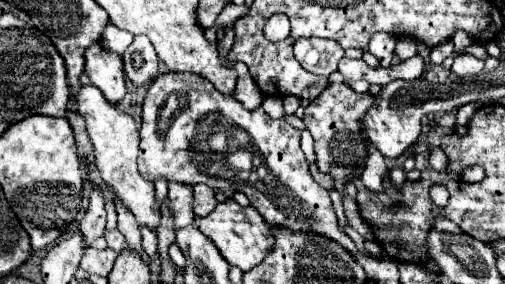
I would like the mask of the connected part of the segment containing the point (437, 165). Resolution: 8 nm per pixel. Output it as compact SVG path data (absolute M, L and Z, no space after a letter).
M432 150L430 152L430 166L434 168L434 170L438 170L438 172L446 172L448 170L448 166L450 166L450 160L448 160L448 156L444 154L444 150Z

